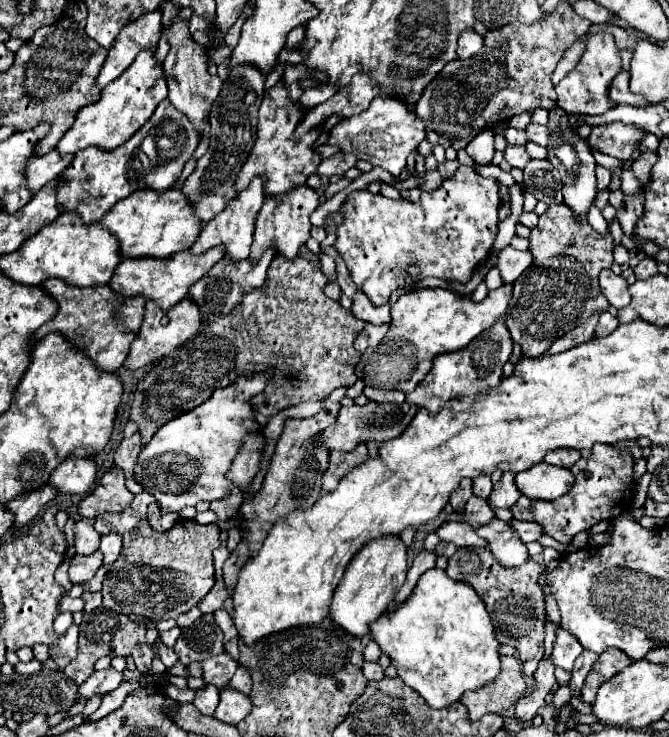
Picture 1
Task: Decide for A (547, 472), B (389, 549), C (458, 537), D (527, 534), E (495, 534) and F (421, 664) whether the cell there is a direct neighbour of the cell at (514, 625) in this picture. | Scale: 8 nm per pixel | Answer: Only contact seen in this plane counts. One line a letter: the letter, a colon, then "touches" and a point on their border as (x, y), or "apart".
A: apart
B: apart
C: touches (472, 546)
D: apart
E: touches (503, 564)
F: touches (481, 601)

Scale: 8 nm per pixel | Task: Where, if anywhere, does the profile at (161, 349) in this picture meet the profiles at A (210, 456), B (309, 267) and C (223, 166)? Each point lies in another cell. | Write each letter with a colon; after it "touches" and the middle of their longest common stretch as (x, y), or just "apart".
A: apart
B: touches (182, 345)
C: apart

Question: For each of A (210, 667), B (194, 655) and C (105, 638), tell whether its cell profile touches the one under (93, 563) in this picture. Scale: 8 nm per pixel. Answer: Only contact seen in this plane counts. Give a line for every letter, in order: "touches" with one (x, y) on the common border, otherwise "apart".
A: apart
B: apart
C: apart

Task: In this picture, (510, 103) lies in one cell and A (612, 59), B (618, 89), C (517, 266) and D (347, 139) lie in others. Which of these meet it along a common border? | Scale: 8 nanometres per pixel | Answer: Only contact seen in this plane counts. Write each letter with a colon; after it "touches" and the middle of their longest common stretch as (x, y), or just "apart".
A: touches (556, 95)
B: apart
C: apart
D: touches (420, 120)

